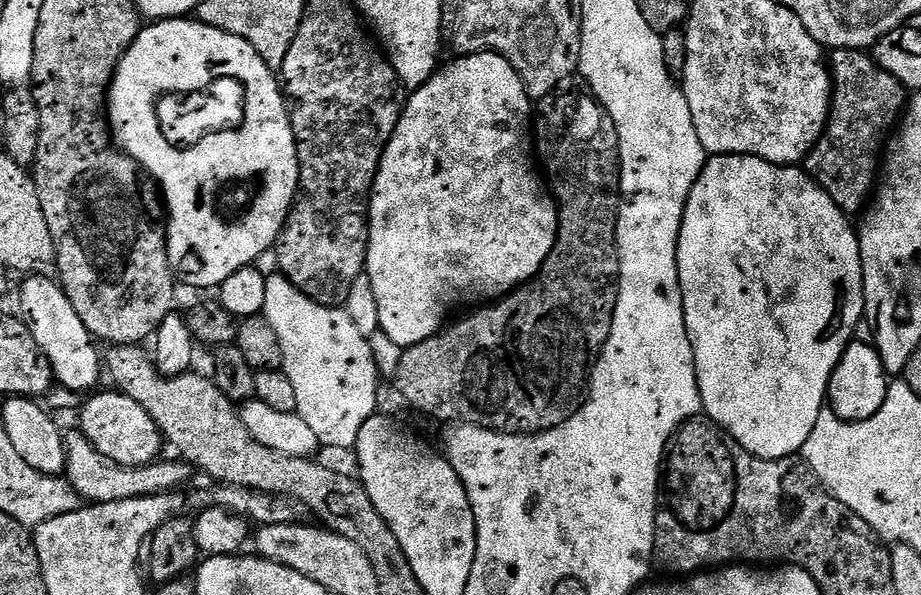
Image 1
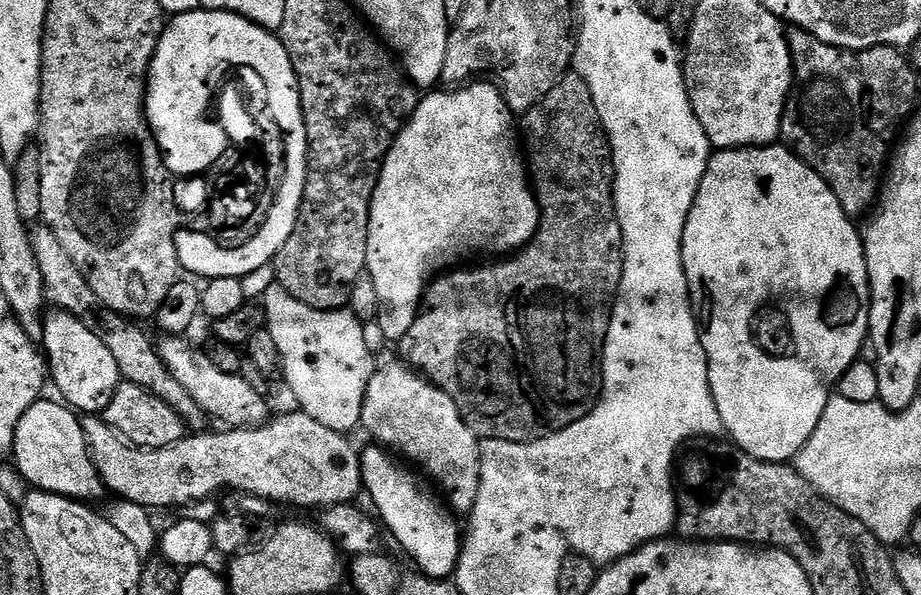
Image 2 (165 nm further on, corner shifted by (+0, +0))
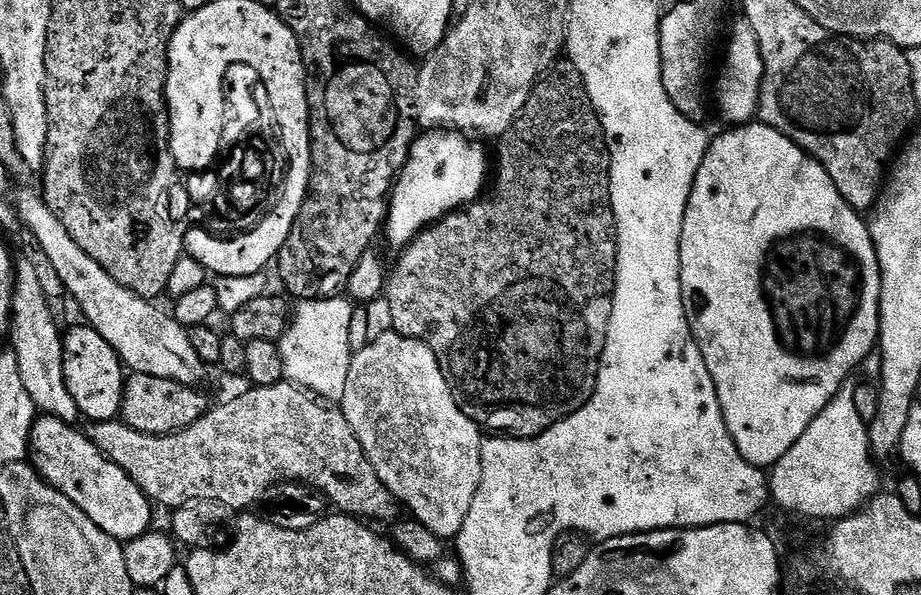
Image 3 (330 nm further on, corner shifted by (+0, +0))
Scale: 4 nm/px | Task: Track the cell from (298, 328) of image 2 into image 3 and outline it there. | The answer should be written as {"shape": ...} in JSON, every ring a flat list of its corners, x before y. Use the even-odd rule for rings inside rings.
{"shape":[[335,296,324,300,301,301,297,307,292,323,278,342,284,377,325,401,343,401,354,355,350,328,356,311,355,303,347,297]]}

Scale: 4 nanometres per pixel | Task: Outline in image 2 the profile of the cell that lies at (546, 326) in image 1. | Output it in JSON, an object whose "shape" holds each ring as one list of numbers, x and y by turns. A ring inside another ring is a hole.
{"shape":[[572,76,560,88,552,92,548,100,539,101,531,110,523,113,522,144,526,149,526,171,530,177,532,190,540,207,540,225,531,241,515,254,500,258,497,264,480,264,477,268,460,268,437,275,424,290,422,307,416,313,410,330,398,342,403,363,415,368,424,379,435,388,440,388,456,403,460,417,466,426,481,441,513,440,523,444,526,440,537,439,550,432,560,432,566,426,581,420,590,412,600,394,600,357,604,339,608,333,608,319,612,316,612,306,620,291,620,279,624,269,624,243,622,230,616,217,616,207,608,204,608,158,604,141,597,131,596,117,589,107,589,98,584,84]]}

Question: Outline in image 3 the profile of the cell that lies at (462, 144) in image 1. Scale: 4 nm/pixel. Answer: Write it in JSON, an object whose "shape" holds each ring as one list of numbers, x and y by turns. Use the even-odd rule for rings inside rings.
{"shape":[[428,130,413,144,388,205,386,236,388,232,388,240,396,250,407,248,421,232,449,212,467,208,485,195,490,164,488,168,488,156,480,144,483,143,473,142,465,133,455,130]]}

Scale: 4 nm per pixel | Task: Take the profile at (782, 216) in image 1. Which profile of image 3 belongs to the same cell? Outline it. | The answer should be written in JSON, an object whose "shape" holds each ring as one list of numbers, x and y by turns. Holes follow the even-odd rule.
{"shape":[[749,122,727,130,729,132,722,133,717,140,715,137,709,143,708,153,692,187,682,226,680,277,685,301,691,308,694,335,714,378,730,434,736,439,740,453,753,466,768,470,788,453,790,446,794,446,802,434,806,434,810,422,814,422,814,418,818,418,824,407,849,383,848,375,874,352,882,331,884,279,880,276,880,258,876,253,876,242,872,239,869,221,848,204,828,171,812,155,769,124]]}

